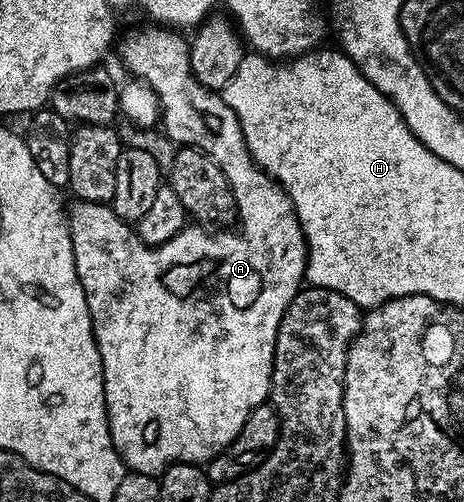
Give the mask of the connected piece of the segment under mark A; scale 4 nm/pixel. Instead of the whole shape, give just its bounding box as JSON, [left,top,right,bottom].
[68,26,308,477]

